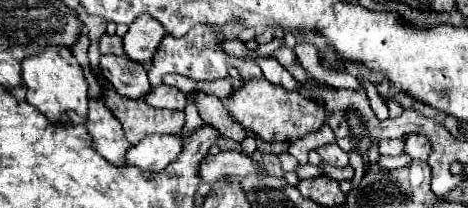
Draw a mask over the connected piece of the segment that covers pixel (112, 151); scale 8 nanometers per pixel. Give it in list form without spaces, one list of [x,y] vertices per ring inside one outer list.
[[[90,98],[86,128],[88,128],[92,148],[96,148],[96,152],[104,156],[110,164],[122,166],[130,142],[124,138],[122,124],[114,118],[114,114],[102,102],[102,98]]]

